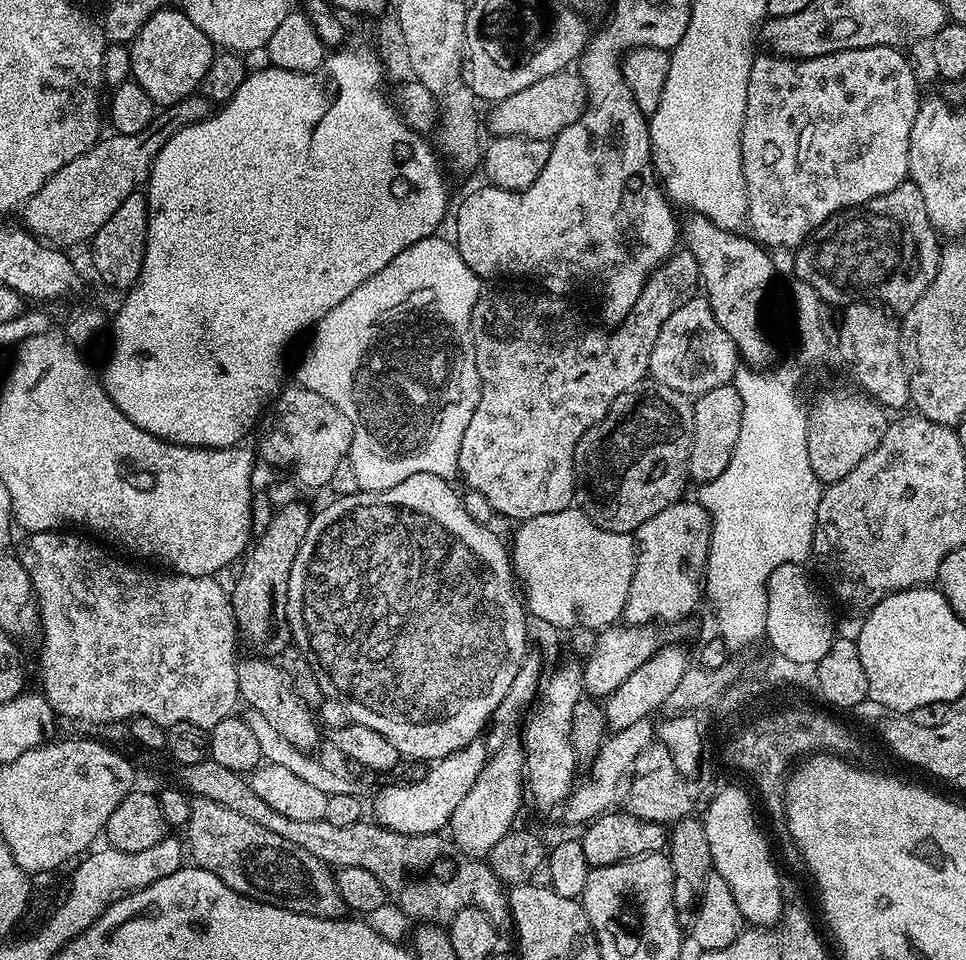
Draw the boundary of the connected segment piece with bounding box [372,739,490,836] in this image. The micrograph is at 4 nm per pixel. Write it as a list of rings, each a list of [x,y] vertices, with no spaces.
[[[483,739],[475,740],[462,750],[435,761],[420,780],[400,784],[397,788],[382,789],[372,804],[376,811],[375,823],[398,834],[415,836],[431,836],[447,829],[451,825],[454,810],[458,810],[458,802],[470,794],[470,786],[478,782],[478,774],[482,774],[482,766],[486,766],[490,748],[484,743]]]

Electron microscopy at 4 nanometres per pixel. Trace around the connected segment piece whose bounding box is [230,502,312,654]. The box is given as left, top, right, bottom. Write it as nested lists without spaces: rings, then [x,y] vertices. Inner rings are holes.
[[[280,504],[273,511],[269,526],[255,537],[239,565],[237,581],[230,595],[232,613],[236,619],[237,633],[243,643],[245,640],[252,647],[253,653],[279,654],[283,648],[289,647],[290,633],[286,627],[286,617],[290,566],[294,566],[294,558],[298,558],[298,550],[302,550],[311,521],[310,511],[304,505]]]

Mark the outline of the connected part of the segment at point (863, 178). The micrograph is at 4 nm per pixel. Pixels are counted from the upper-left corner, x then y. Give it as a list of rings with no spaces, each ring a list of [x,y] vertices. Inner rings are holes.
[[[888,45],[873,48],[855,48],[831,52],[825,56],[812,56],[809,60],[799,58],[781,58],[775,54],[757,55],[752,62],[750,82],[746,90],[746,110],[744,111],[744,129],[740,132],[740,157],[744,171],[744,189],[748,195],[747,227],[752,227],[751,239],[765,249],[789,248],[795,250],[831,216],[843,212],[846,208],[857,208],[870,202],[909,179],[908,155],[910,154],[910,130],[914,126],[916,112],[920,109],[922,93],[916,89],[916,76],[908,65],[905,53]]]

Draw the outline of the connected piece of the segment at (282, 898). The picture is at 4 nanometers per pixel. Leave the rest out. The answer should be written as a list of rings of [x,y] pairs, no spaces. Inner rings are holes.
[[[201,796],[191,801],[186,825],[186,852],[197,868],[210,870],[230,890],[251,900],[270,906],[297,912],[299,916],[321,916],[327,920],[339,920],[346,909],[342,894],[336,888],[334,872],[329,865],[314,858],[306,850],[278,838],[274,830],[234,814],[218,802],[210,802]]]

